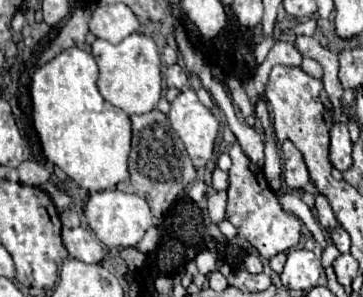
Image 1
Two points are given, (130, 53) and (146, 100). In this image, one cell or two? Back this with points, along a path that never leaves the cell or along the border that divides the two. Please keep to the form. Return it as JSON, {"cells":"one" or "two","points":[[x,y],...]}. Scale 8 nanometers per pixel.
{"cells":"one","points":[[134,77]]}

